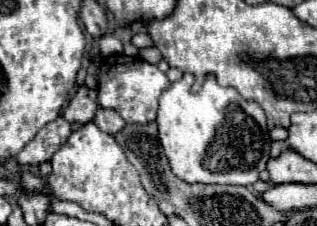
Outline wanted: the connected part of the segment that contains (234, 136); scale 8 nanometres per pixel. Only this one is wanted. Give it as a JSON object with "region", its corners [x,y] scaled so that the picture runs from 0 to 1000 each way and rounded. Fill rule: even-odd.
{"region":[[[577,332],[565,358],[539,367],[539,385],[527,403],[514,403],[502,429],[495,553],[502,553],[502,615],[508,615],[527,704],[539,721],[546,765],[590,810],[798,819],[817,792],[817,765],[842,730],[855,606],[842,606],[830,482],[817,482],[817,465],[804,465],[804,447],[767,438],[741,394],[697,385],[678,358],[678,332],[647,341],[647,367],[628,412],[590,403],[590,332]],[[722,518],[767,518],[767,553],[722,544]]]}

